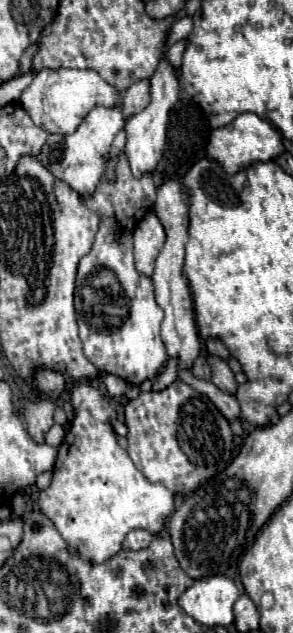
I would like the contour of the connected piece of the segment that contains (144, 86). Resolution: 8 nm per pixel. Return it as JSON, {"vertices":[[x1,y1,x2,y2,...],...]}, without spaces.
{"vertices":[[140,80,136,84,132,84,124,96,122,96,122,114,126,118,138,114,140,110,144,110,150,102,150,80]]}

